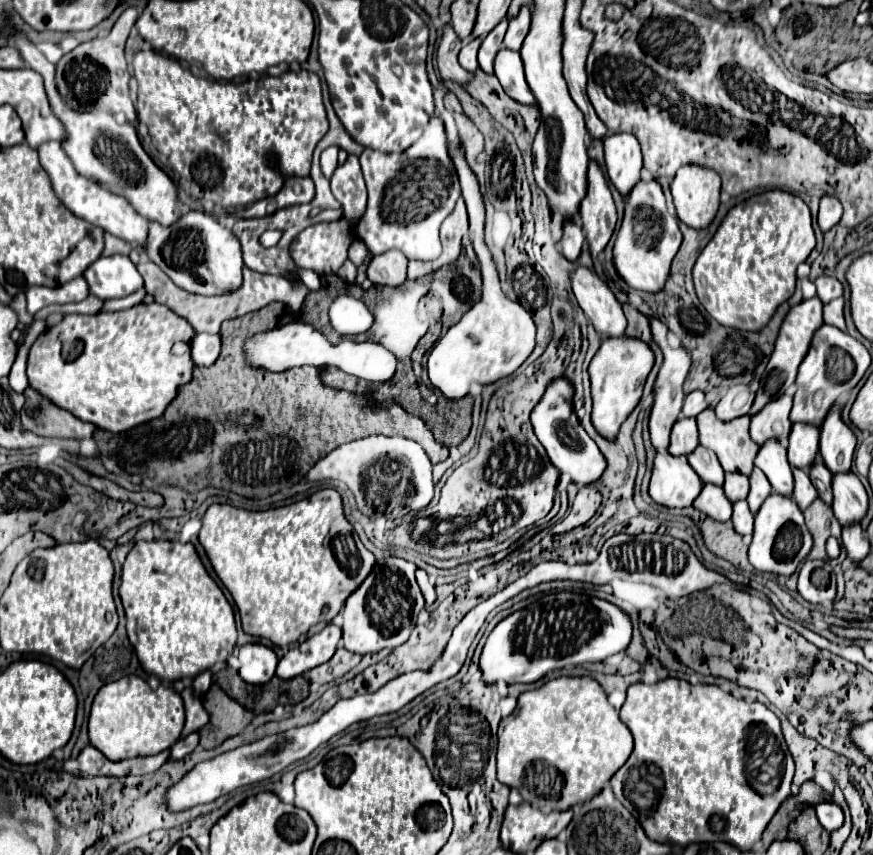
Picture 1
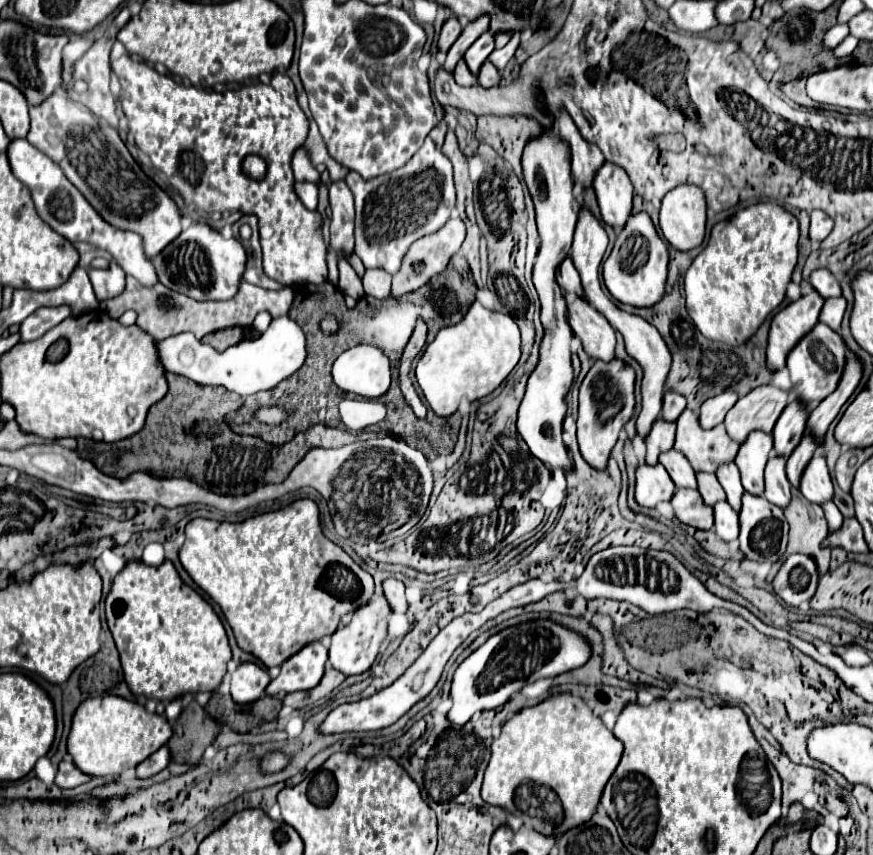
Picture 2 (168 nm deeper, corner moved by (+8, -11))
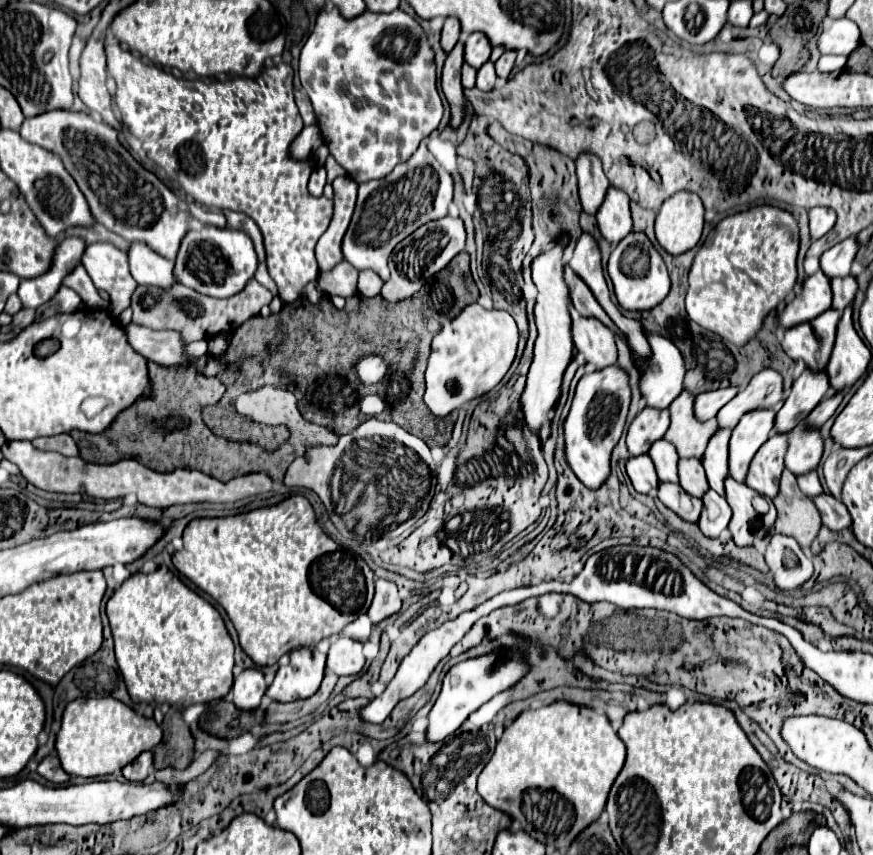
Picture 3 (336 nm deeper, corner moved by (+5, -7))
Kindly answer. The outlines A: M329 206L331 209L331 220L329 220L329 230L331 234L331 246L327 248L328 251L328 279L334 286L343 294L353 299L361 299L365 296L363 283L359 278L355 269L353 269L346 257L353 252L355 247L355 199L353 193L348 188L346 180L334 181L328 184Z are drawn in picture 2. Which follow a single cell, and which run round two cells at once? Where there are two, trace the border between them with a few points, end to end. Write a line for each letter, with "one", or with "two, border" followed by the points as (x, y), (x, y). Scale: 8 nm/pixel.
A: two, border (345, 258), (341, 255), (336, 261), (338, 269), (337, 285)

